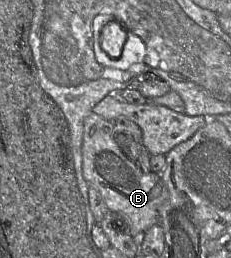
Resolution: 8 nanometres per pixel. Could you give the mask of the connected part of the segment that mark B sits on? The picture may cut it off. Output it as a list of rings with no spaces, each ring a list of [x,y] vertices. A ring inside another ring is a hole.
[[[91,113],[84,120],[82,143],[82,169],[88,185],[96,187],[110,211],[120,212],[128,219],[128,225],[115,218],[124,234],[134,238],[159,222],[159,207],[168,197],[168,190],[161,175],[142,171],[119,148],[114,138],[113,121]]]

